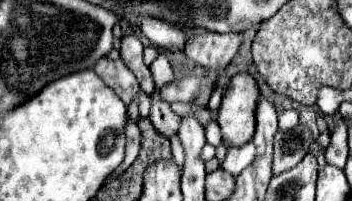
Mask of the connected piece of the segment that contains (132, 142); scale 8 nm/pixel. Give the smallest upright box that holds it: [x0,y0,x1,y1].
[111,121,141,179]

